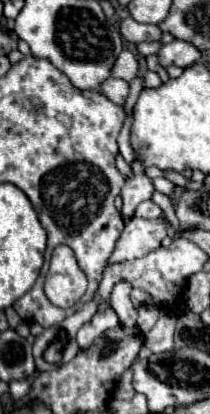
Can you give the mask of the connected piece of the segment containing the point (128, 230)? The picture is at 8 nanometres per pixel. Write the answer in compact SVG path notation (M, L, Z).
M131 218L109 258L109 264L117 264L123 260L135 260L143 258L151 250L157 250L161 246L161 240L167 236L167 228L163 220L143 220L143 218Z

